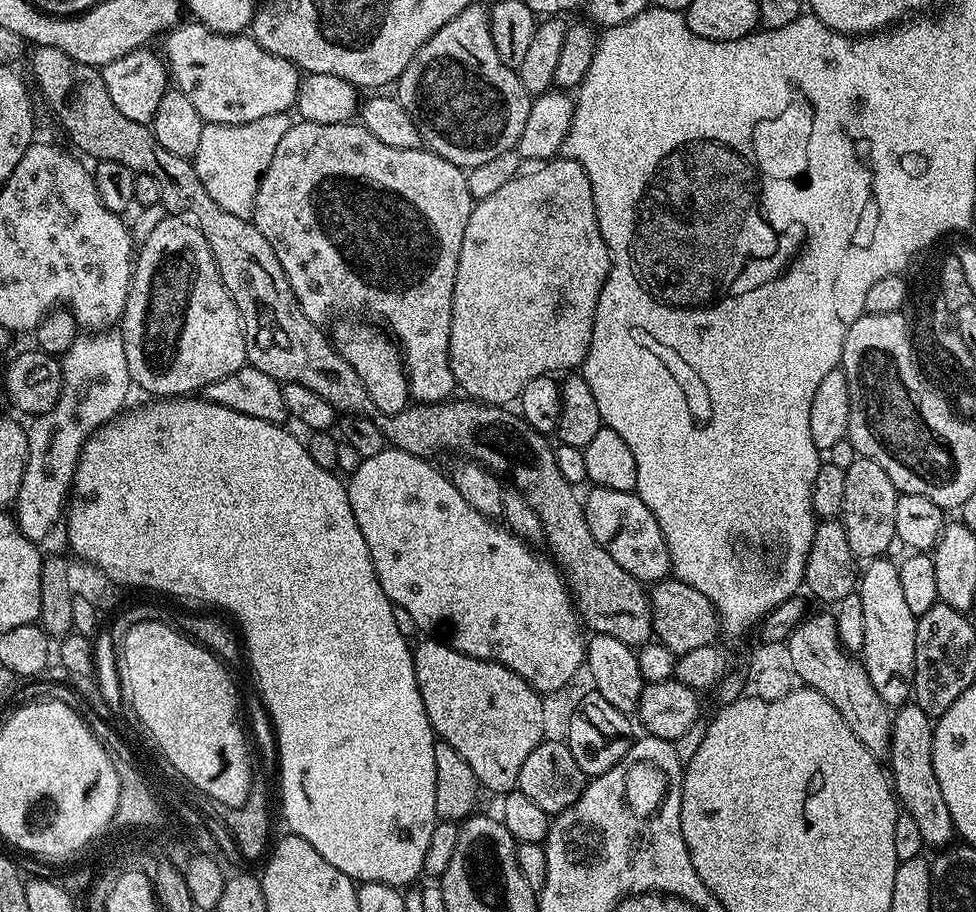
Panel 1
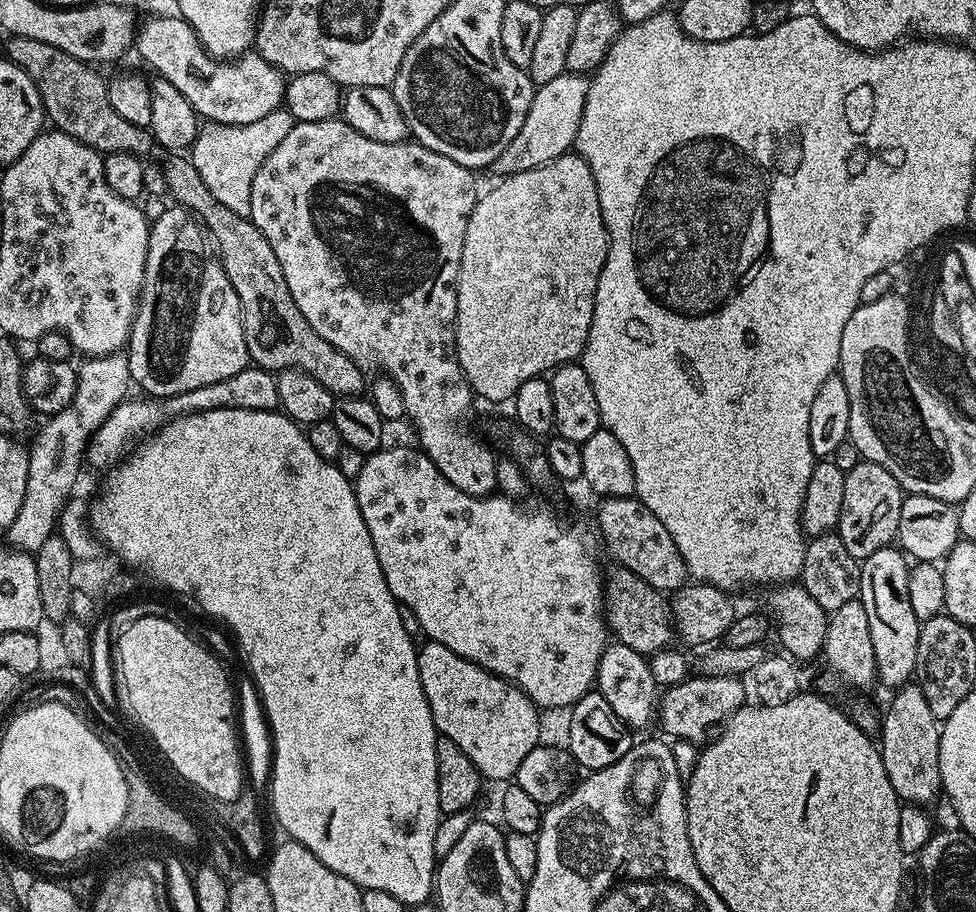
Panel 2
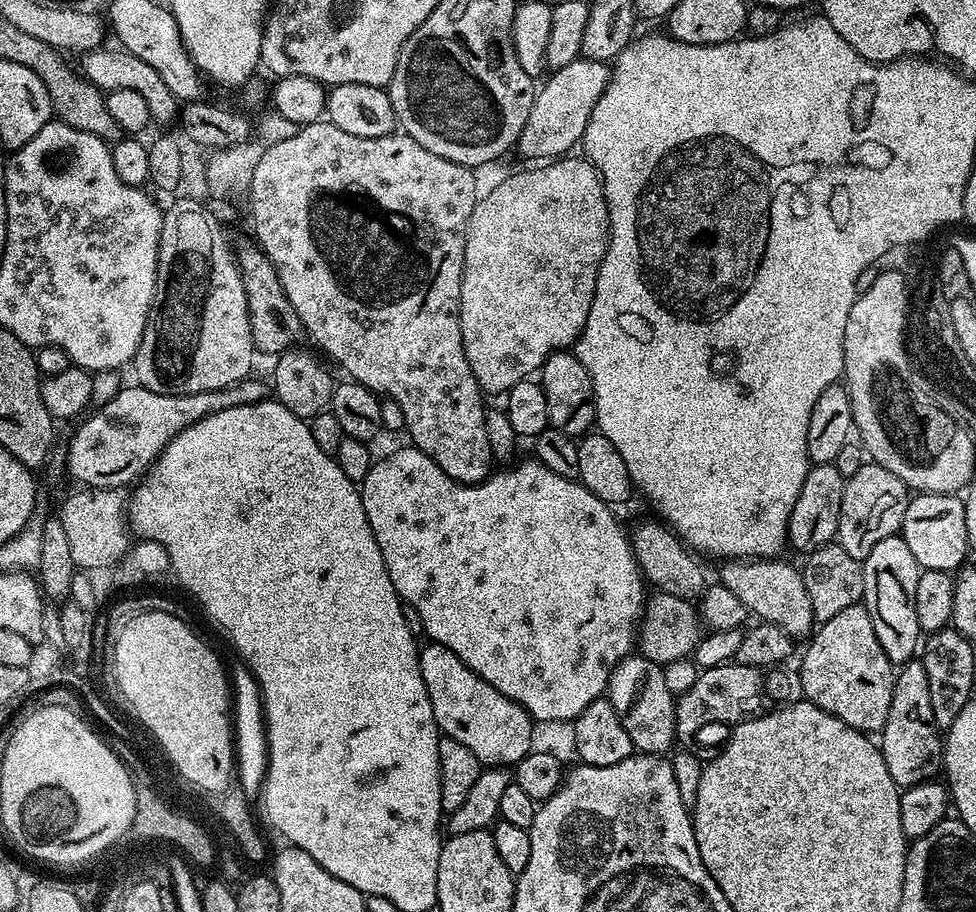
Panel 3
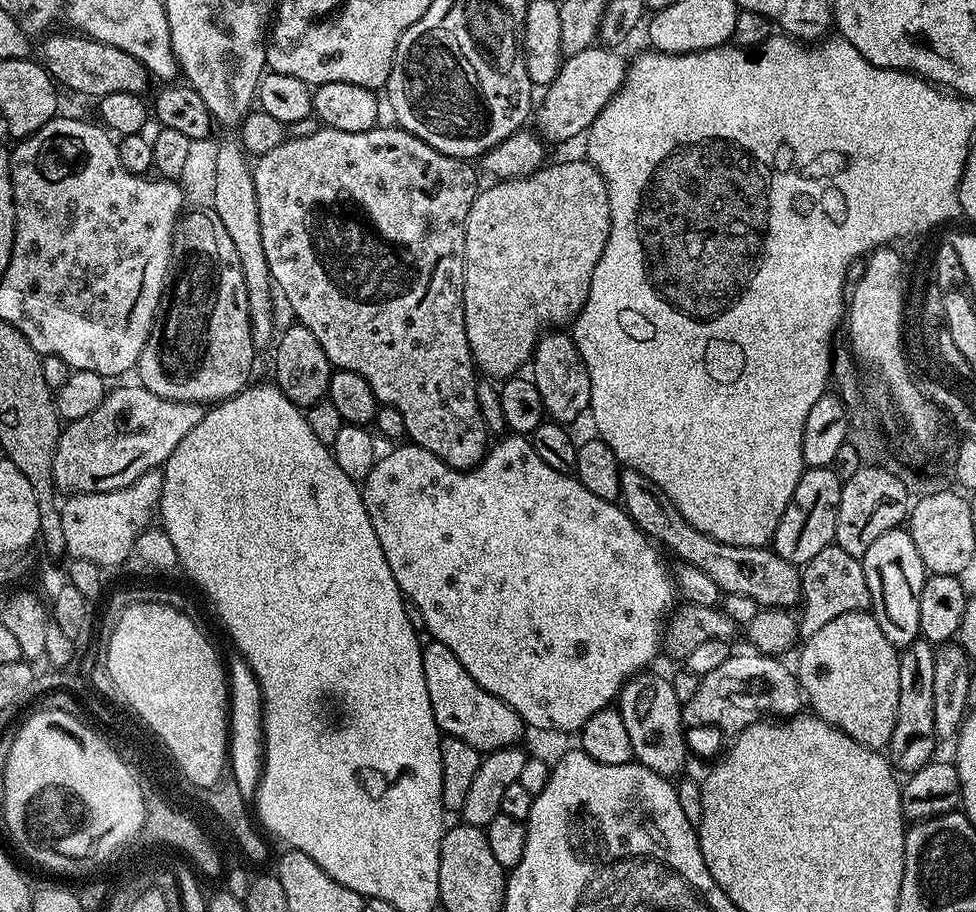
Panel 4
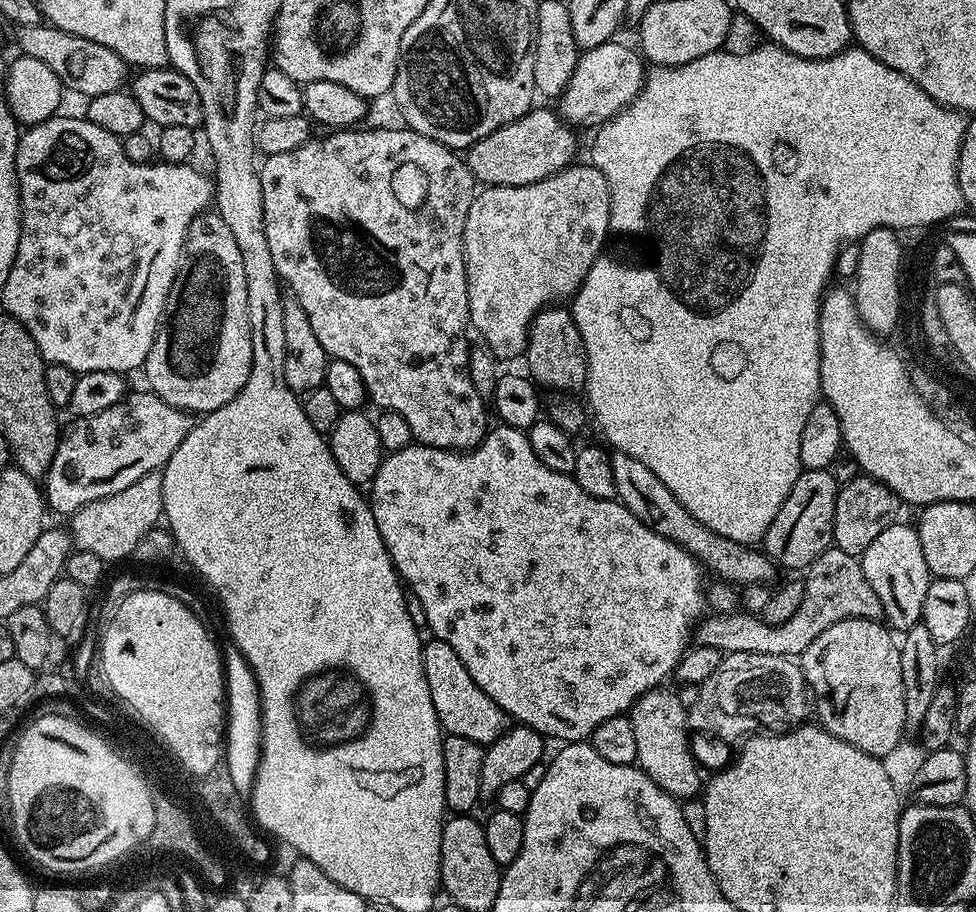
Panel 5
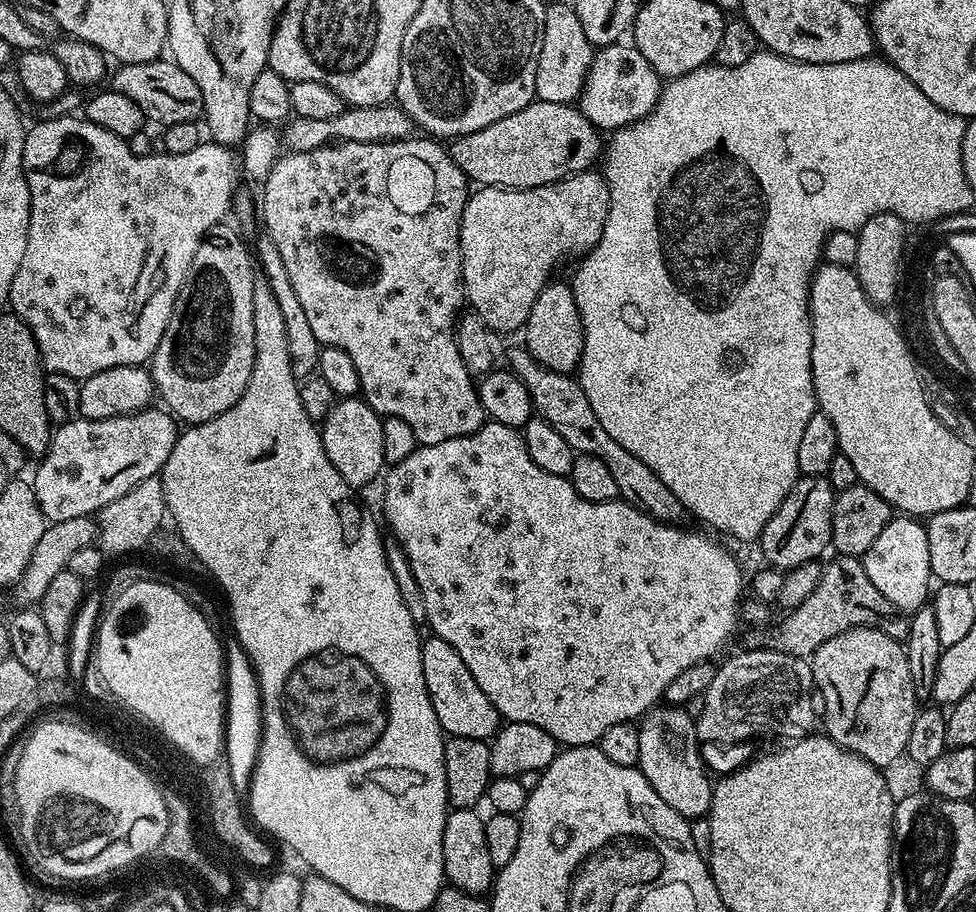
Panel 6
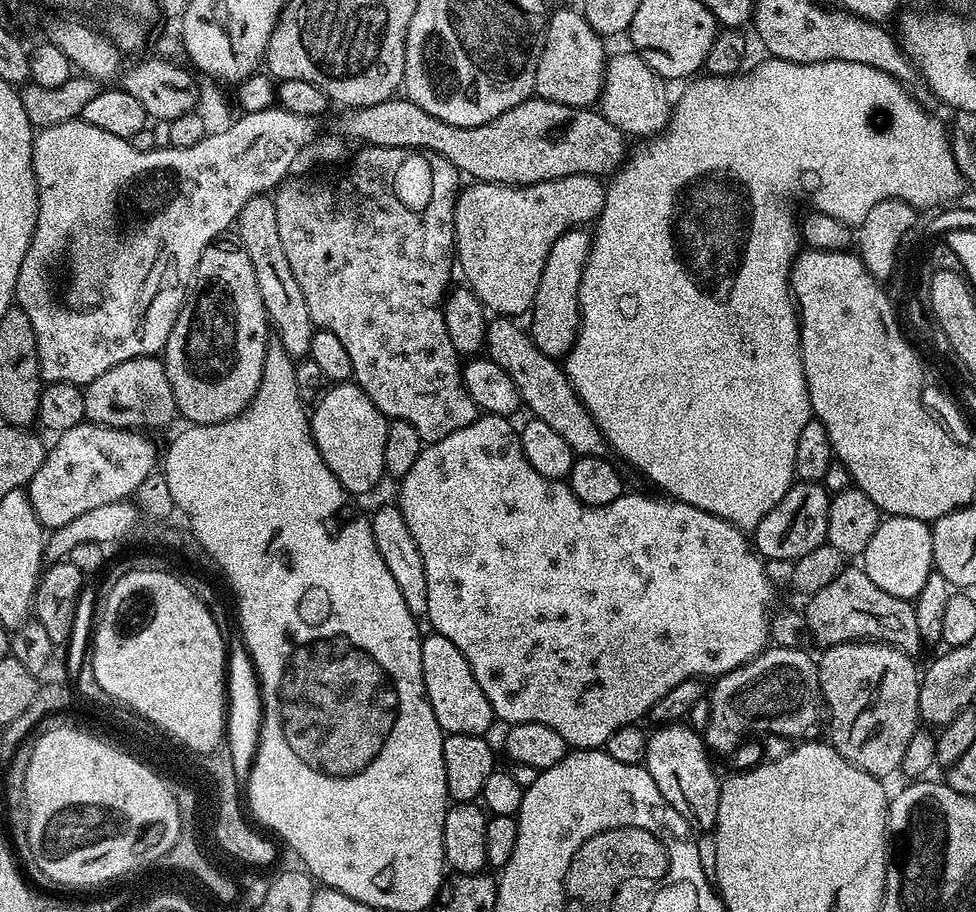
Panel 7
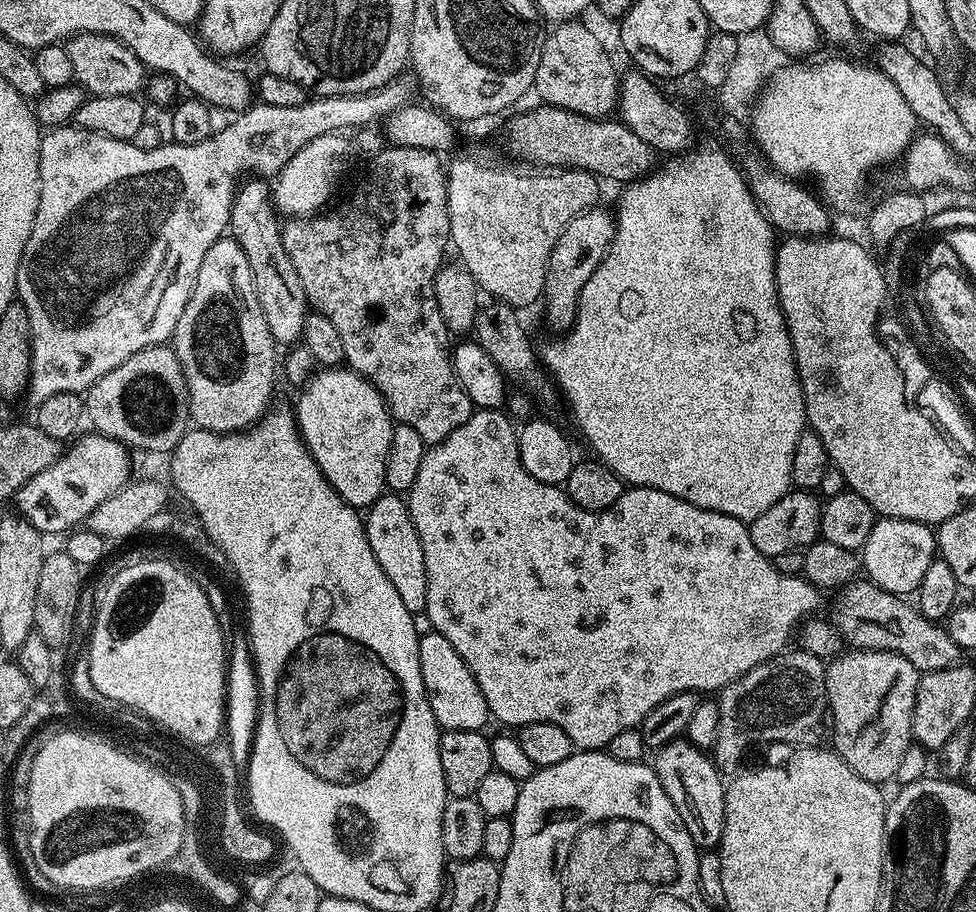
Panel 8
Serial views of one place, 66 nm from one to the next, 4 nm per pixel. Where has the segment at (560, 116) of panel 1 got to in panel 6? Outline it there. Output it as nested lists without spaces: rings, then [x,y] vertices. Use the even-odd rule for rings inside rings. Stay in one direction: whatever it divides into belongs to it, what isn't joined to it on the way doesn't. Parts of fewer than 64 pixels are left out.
[[[617,42],[599,49],[584,77],[584,91],[580,94],[578,107],[583,116],[601,130],[625,128],[627,124],[644,119],[660,100],[661,76],[635,46],[624,43]]]

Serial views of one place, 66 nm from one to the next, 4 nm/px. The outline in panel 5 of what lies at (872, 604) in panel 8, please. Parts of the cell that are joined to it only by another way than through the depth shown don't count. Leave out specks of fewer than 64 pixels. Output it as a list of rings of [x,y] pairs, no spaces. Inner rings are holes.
[[[829,546],[813,564],[808,565],[803,581],[802,606],[794,610],[794,618],[782,624],[767,624],[762,618],[743,610],[708,614],[694,629],[695,643],[717,648],[721,654],[741,652],[799,658],[806,646],[810,646],[810,642],[814,642],[822,630],[834,626],[834,622],[842,622],[846,618],[880,620],[883,617],[882,602],[878,602],[874,586],[866,582],[859,559],[844,553],[838,547]]]

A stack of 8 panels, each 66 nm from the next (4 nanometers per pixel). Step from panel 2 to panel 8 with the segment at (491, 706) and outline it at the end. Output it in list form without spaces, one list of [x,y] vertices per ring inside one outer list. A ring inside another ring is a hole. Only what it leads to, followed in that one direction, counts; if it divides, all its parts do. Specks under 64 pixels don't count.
[[[431,630],[425,631],[418,642],[418,666],[422,666],[422,682],[426,690],[426,698],[430,702],[430,710],[434,710],[434,718],[441,729],[470,730],[479,732],[490,720],[488,703],[482,694],[482,686],[470,674],[470,666],[462,662],[462,654],[442,638],[442,634]]]

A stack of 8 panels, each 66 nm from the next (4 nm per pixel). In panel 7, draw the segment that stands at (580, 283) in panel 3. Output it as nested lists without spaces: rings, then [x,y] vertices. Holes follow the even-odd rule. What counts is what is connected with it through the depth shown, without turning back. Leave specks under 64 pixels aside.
[[[567,176],[519,186],[469,185],[456,197],[454,256],[459,271],[464,271],[467,287],[489,313],[520,318],[534,302],[550,246],[572,228],[591,225],[599,217],[604,209],[605,185],[595,176]]]

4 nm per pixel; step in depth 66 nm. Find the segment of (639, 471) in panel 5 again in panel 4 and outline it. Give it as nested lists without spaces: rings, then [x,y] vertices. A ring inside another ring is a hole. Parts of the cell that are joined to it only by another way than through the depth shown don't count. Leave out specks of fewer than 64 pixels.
[[[621,467],[619,503],[645,536],[665,549],[668,547],[677,556],[677,561],[702,570],[711,581],[717,583],[721,593],[746,594],[746,598],[754,598],[754,602],[766,608],[792,610],[801,603],[801,569],[797,565],[786,562],[786,558],[782,558],[768,546],[730,546],[702,534],[702,530],[690,526],[690,522],[682,518],[670,498],[666,498],[666,494],[662,494],[658,486],[654,486],[654,482],[646,478],[646,474],[638,474],[638,470],[633,468]]]

